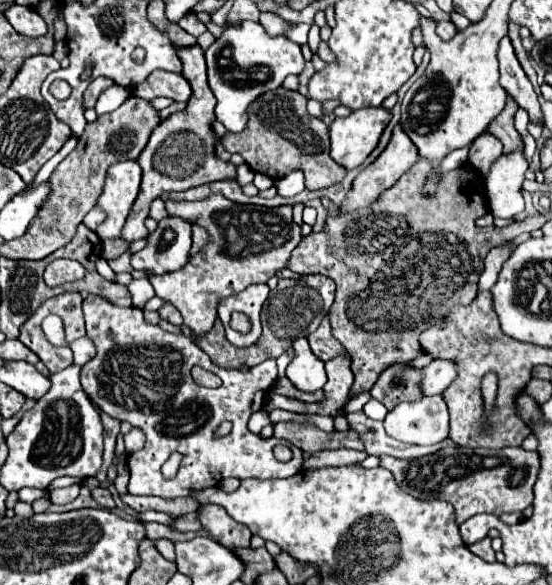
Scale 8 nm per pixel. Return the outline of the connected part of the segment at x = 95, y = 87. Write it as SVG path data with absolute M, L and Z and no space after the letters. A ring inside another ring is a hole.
M95 78L95 80L92 80L83 95L83 107L85 109L94 108L99 94L101 94L103 90L107 90L111 84L113 84L113 82L111 82L109 78Z

